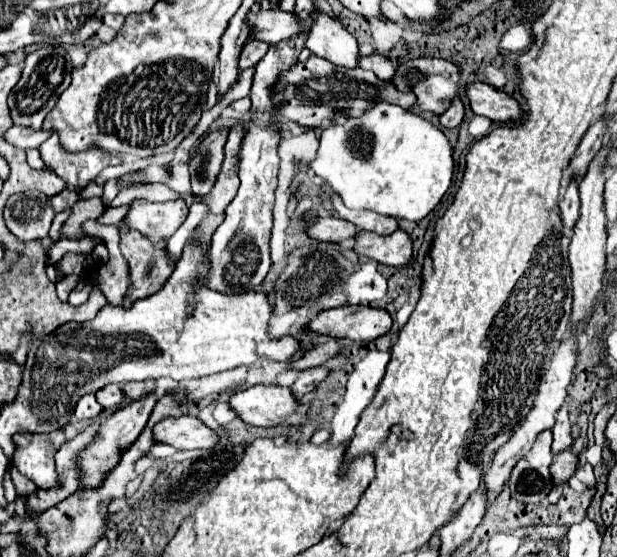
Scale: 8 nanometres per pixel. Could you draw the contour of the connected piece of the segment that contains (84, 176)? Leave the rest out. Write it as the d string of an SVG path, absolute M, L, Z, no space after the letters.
M55 134L41 144L41 156L49 168L55 170L59 178L67 182L67 186L85 188L105 166L119 164L119 156L107 154L105 150L85 150L79 154L69 154L59 146L59 138Z

